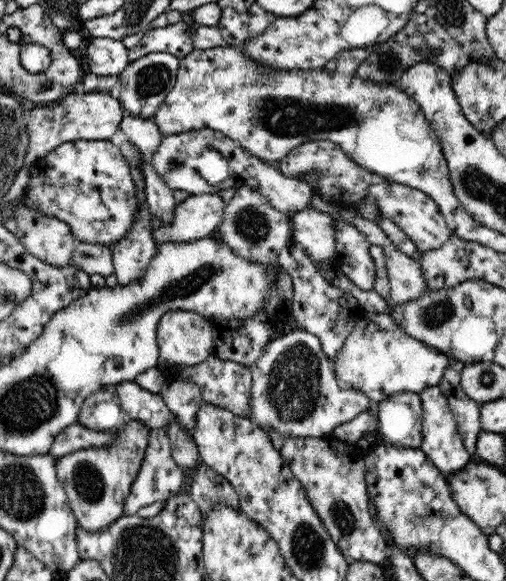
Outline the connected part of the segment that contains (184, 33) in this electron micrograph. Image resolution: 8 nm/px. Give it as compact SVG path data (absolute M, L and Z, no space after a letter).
M181 18L165 27L150 28L140 37L140 42L128 50L130 61L135 61L151 51L165 51L178 57L185 57L194 48L193 25Z

